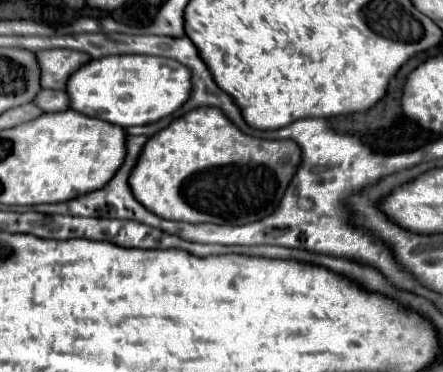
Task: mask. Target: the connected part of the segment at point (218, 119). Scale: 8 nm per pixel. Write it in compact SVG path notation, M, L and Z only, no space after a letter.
M195 108L147 140L129 186L147 210L165 220L241 226L279 206L299 164L297 142L247 136L219 108Z

